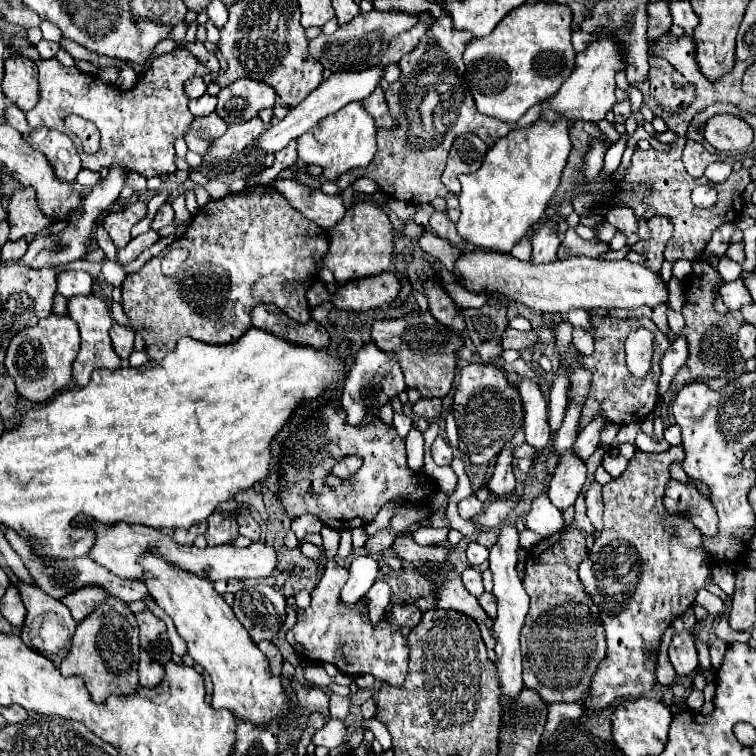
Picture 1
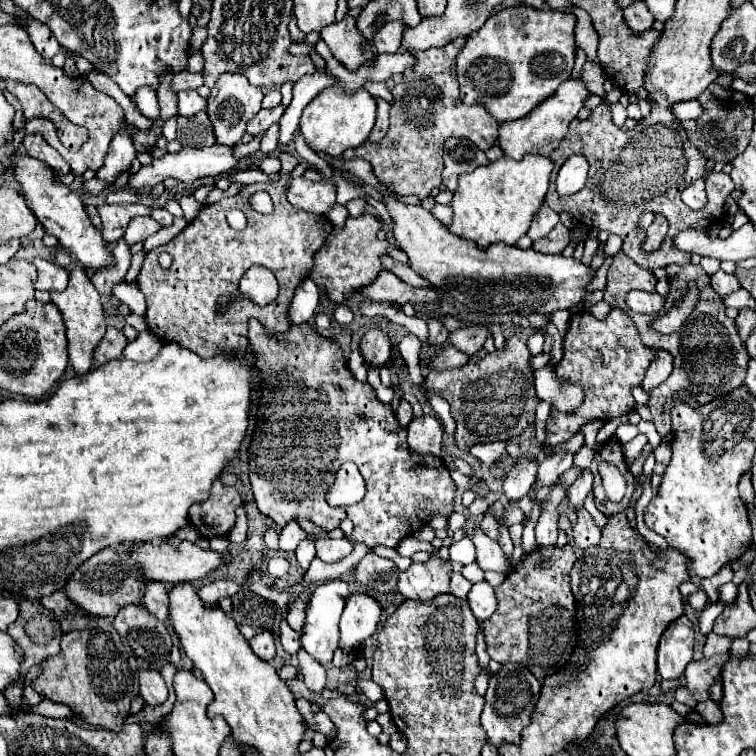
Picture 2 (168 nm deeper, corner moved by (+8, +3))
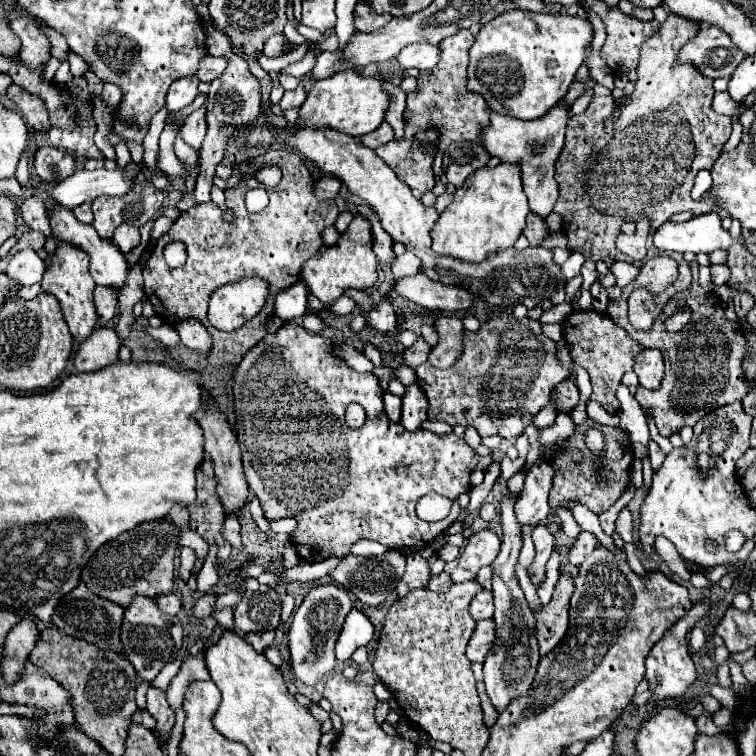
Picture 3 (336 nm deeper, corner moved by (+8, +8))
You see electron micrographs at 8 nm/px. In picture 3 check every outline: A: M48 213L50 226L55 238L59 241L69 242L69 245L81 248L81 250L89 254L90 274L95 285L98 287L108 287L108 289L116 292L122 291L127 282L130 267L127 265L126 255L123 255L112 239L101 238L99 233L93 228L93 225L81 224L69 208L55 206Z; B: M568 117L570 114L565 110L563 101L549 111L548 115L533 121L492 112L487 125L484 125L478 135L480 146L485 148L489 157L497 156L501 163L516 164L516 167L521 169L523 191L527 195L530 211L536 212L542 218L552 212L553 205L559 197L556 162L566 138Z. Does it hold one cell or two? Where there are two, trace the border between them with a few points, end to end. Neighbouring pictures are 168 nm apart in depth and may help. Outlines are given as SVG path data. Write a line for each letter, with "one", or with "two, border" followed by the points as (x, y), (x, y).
A: one
B: one

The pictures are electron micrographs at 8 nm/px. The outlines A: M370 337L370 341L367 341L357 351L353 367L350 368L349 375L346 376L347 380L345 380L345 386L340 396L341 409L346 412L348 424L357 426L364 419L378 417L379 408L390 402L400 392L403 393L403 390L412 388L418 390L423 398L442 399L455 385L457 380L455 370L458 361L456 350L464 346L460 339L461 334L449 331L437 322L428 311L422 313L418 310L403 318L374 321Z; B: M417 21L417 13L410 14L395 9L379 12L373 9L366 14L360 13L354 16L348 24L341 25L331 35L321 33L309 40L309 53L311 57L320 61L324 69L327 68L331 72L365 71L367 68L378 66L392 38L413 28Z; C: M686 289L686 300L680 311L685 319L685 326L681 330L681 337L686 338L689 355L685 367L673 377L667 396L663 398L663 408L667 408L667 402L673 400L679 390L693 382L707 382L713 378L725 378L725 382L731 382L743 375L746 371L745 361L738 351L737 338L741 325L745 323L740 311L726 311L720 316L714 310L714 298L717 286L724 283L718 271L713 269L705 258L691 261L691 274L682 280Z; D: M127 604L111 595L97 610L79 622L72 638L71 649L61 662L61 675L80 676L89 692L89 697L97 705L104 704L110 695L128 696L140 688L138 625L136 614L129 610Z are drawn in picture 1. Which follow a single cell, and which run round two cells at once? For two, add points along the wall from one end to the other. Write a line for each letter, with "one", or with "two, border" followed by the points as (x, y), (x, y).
A: two, border (371, 337), (378, 347), (391, 352), (395, 356), (399, 363), (404, 384), (408, 388)
B: one
C: one
D: one

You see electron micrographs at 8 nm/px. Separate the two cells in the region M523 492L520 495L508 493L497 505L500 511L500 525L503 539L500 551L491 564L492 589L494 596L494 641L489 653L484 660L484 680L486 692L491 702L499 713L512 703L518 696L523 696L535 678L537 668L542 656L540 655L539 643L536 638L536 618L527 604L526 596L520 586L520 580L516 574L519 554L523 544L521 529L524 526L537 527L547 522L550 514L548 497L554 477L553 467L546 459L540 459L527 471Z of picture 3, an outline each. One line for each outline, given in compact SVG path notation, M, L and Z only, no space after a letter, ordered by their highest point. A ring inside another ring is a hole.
M540 459L527 471L523 492L518 495L514 505L514 515L520 528L537 527L547 522L550 514L548 497L554 477L553 467L546 459Z
M508 493L497 505L500 511L500 525L503 539L500 551L491 564L492 589L494 596L494 641L489 653L484 660L484 680L486 692L491 702L499 713L512 703L518 696L523 696L535 678L537 668L542 656L540 655L539 643L536 638L536 618L527 604L526 596L520 586L520 580L516 574L519 554L523 544L520 524L514 515L514 505L518 494Z

